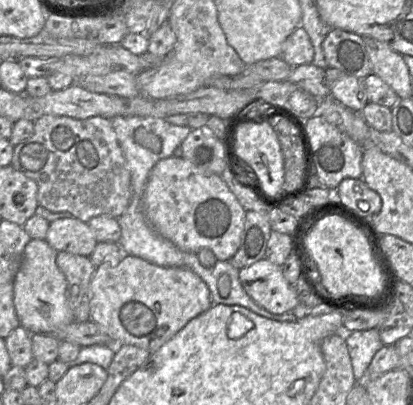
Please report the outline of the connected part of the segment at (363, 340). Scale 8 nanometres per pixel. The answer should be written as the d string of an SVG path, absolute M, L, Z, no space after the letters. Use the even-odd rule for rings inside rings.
M378 329L347 331L344 336L348 348L353 376L357 383L363 383L368 376L368 367L376 352L384 345Z

